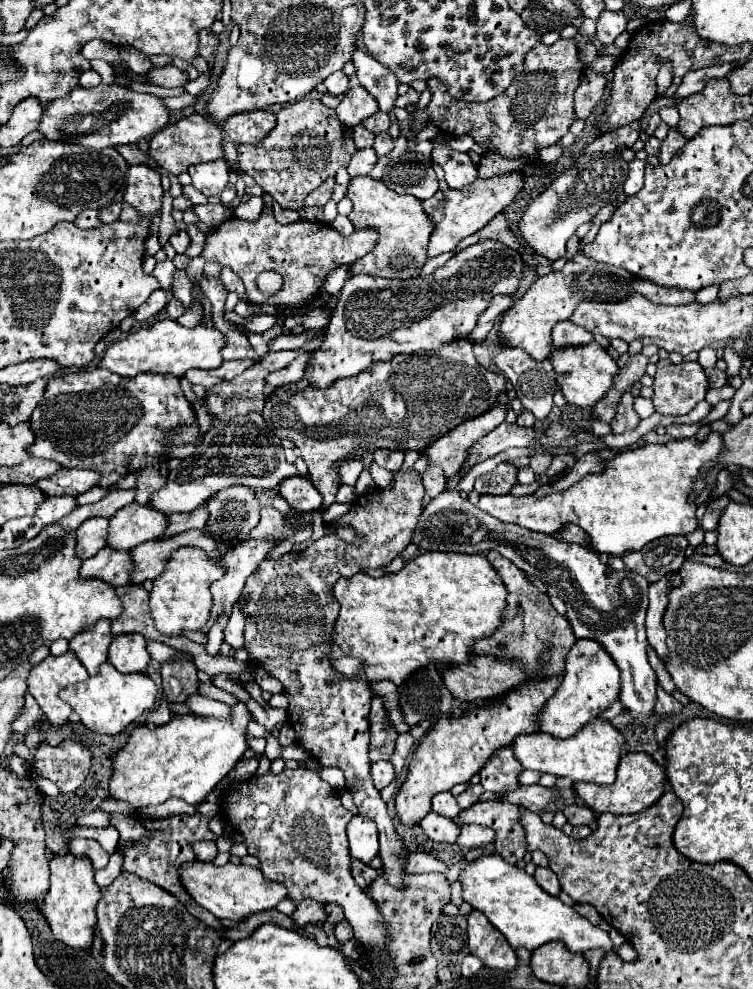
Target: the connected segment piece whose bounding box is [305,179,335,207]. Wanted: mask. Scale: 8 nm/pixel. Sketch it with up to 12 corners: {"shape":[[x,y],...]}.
{"shape":[[335,179],[307,195],[307,207],[323,207],[331,199]]}

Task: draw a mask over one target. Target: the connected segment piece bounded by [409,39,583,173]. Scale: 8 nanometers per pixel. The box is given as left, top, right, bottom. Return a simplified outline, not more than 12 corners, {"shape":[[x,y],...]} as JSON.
{"shape":[[573,39],[539,43],[511,87],[459,103],[429,79],[409,129],[433,123],[487,153],[533,159],[577,119]]}

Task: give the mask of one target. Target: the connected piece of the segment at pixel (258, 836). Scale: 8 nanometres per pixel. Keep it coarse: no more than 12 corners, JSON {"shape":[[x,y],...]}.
{"shape":[[315,771],[225,793],[229,825],[293,903],[337,903],[387,945],[351,877],[351,813]]}

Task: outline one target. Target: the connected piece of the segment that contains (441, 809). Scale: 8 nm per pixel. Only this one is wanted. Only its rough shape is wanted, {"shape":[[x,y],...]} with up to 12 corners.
{"shape":[[451,793],[433,797],[433,811],[455,819],[461,807]]}

